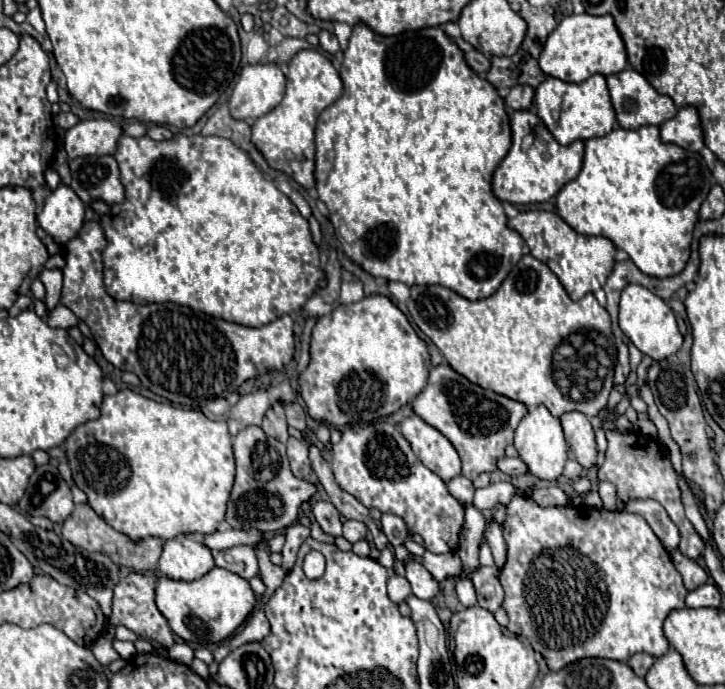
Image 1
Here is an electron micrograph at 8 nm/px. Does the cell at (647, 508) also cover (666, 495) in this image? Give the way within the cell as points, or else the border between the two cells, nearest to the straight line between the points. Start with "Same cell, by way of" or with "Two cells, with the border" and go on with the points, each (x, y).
Two cells, with the border (624, 504), (629, 501), (648, 498), (658, 501), (665, 508), (671, 521), (678, 527), (680, 533), (678, 550)

